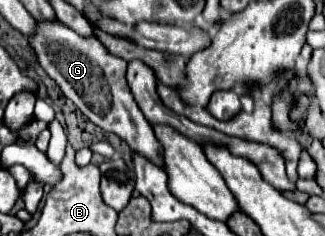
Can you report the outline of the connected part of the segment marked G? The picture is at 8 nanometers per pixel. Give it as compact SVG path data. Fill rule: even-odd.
M57 19L35 23L35 37L29 37L29 45L35 51L37 61L45 69L45 73L61 87L63 95L71 99L91 123L95 123L103 131L119 135L129 143L133 151L143 153L155 165L163 167L163 161L159 157L159 141L155 141L151 123L143 117L139 105L129 91L125 79L125 59L111 55L97 37L79 37L79 33L75 33Z

